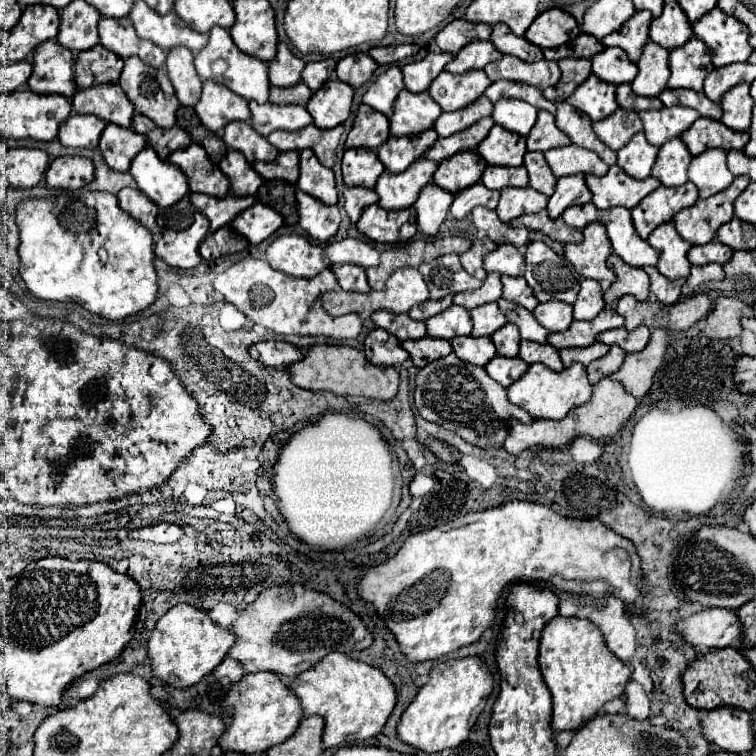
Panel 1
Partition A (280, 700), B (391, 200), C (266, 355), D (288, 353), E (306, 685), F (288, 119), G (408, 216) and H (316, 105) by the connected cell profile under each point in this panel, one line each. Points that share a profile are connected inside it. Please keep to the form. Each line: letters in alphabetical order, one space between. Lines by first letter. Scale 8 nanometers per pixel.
A
B
C D
E
F
G
H

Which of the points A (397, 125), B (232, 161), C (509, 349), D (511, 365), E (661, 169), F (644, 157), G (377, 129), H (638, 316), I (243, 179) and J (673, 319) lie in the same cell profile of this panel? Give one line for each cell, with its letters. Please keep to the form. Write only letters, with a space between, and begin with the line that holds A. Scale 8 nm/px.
A
B I
C
D
E
F
G
H J

